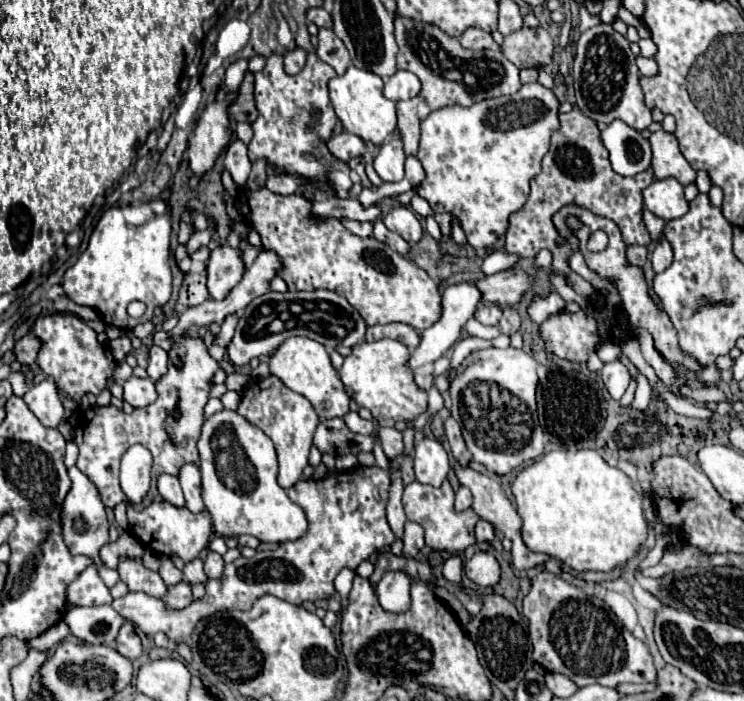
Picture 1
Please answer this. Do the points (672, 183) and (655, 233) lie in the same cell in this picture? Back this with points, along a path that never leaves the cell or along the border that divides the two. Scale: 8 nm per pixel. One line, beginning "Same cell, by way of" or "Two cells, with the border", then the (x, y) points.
Two cells, with the border (644, 208), (652, 212), (653, 215), (658, 216), (658, 218), (665, 220), (667, 223)

